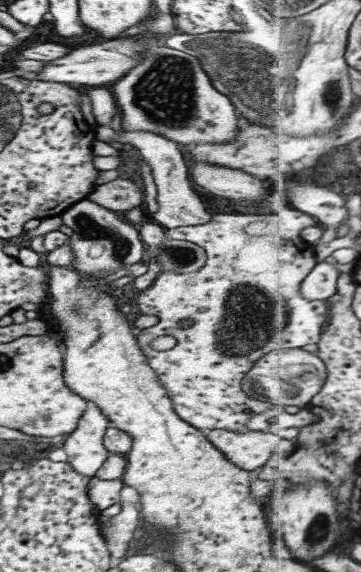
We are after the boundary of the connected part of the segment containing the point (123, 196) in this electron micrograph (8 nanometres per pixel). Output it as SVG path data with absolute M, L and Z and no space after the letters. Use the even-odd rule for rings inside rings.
M121 177L100 185L94 185L94 189L86 195L85 199L98 203L98 206L102 206L106 210L124 212L139 206L142 192L132 181Z

